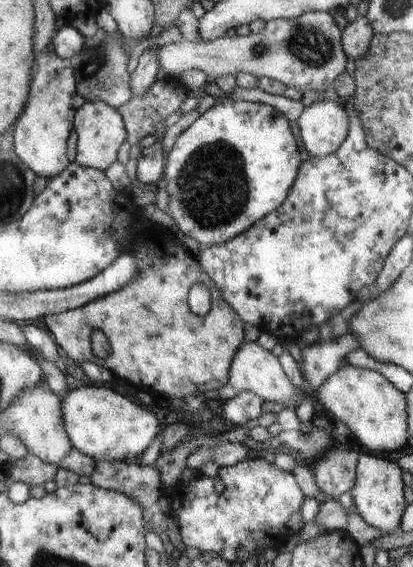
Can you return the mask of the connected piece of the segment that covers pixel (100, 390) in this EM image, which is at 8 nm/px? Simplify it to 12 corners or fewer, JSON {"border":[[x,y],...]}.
{"border":[[91,382],[67,393],[71,444],[130,462],[158,435],[154,413]]}

